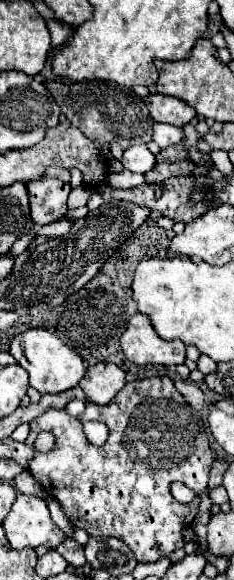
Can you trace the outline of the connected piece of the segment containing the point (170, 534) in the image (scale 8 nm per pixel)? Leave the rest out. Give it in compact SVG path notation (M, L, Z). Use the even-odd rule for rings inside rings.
M157 376L157 378L145 378L145 380L135 380L135 382L125 384L125 388L123 388L123 390L115 396L115 400L113 400L111 404L107 404L107 406L97 406L97 404L93 404L93 402L87 402L85 414L81 416L81 420L79 420L79 418L71 418L65 410L47 410L43 416L39 416L37 420L33 420L33 422L29 424L29 426L31 426L31 434L29 434L29 438L25 440L25 444L27 444L29 448L33 446L37 434L43 432L43 430L53 432L55 438L57 438L57 446L55 446L51 452L47 452L47 454L35 452L33 460L29 462L29 464L31 464L29 470L31 470L31 474L35 476L35 480L41 484L41 488L43 488L49 496L53 496L53 498L59 500L59 504L61 504L65 516L71 520L71 524L73 524L75 528L85 530L89 536L97 536L97 538L115 536L115 538L123 540L123 542L133 550L137 562L157 562L159 558L169 556L173 550L183 548L185 542L183 542L183 534L181 534L181 532L183 532L185 526L193 524L193 520L195 520L195 516L197 516L197 508L199 508L199 502L201 502L201 494L207 490L209 470L211 470L211 464L213 464L213 460L215 460L215 452L209 448L209 438L207 438L205 428L203 428L203 420L201 420L199 412L193 410L193 408L185 402L185 398L175 390L171 378L167 378L167 376L159 378L159 376ZM81 420L99 420L99 422L107 424L107 428L109 428L109 438L107 438L105 446L93 446L93 444L87 442L85 434L83 434L83 428L81 428ZM173 482L183 482L185 486L189 486L189 488L195 492L195 498L193 498L189 504L179 504L179 502L171 496L171 490L169 490Z

